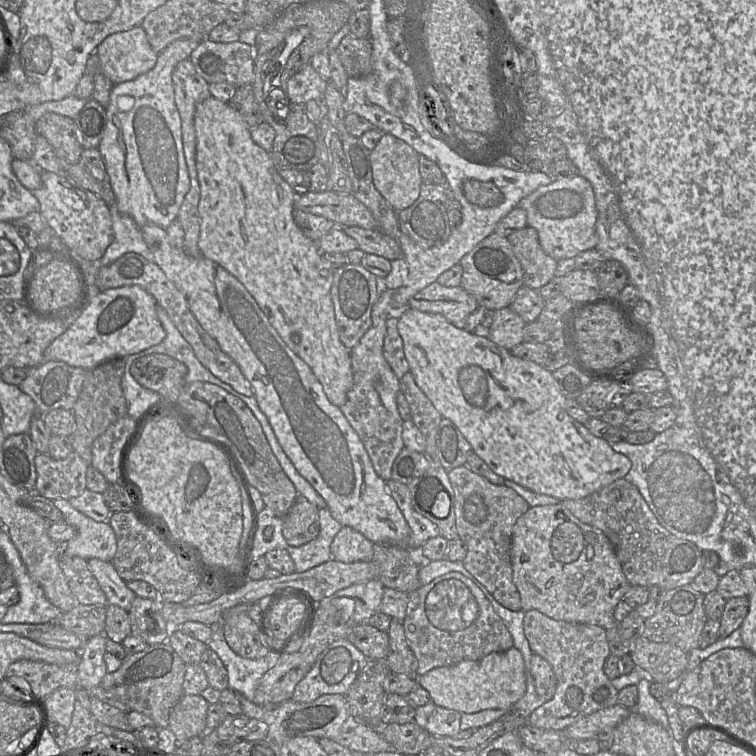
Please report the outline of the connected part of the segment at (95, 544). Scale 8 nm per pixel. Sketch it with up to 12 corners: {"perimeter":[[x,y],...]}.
{"perimeter":[[52,500],[76,535],[62,554],[112,562],[116,535],[69,500]]}

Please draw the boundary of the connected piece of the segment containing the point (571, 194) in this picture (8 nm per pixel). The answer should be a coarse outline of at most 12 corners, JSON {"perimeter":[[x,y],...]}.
{"perimeter":[[560,176],[523,198],[543,251],[556,261],[594,249],[591,183]]}

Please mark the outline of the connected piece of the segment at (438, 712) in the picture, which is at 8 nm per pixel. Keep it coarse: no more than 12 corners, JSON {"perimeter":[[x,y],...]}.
{"perimeter":[[430,701],[414,722],[434,736],[453,737],[461,713]]}

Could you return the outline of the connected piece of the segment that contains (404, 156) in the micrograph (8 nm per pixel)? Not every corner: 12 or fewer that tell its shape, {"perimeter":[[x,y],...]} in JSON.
{"perimeter":[[385,133],[370,152],[373,183],[396,212],[419,197],[419,156]]}

